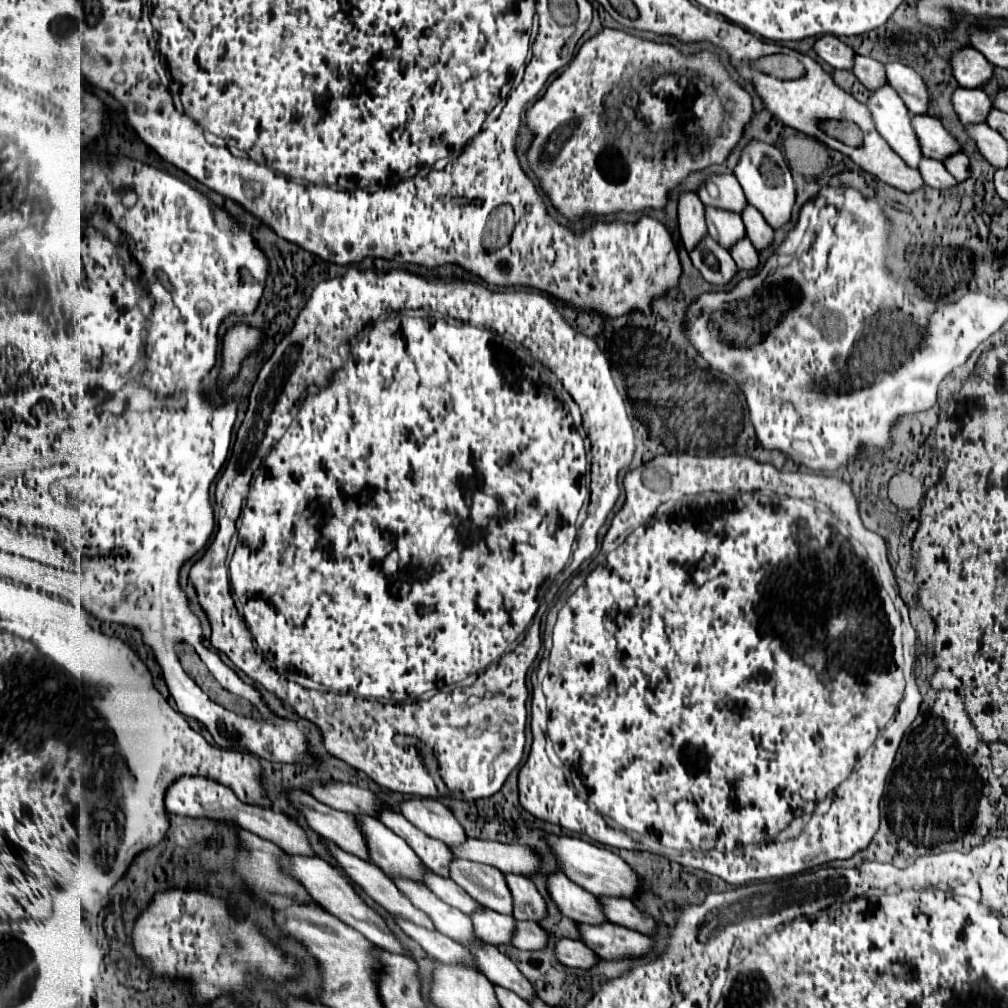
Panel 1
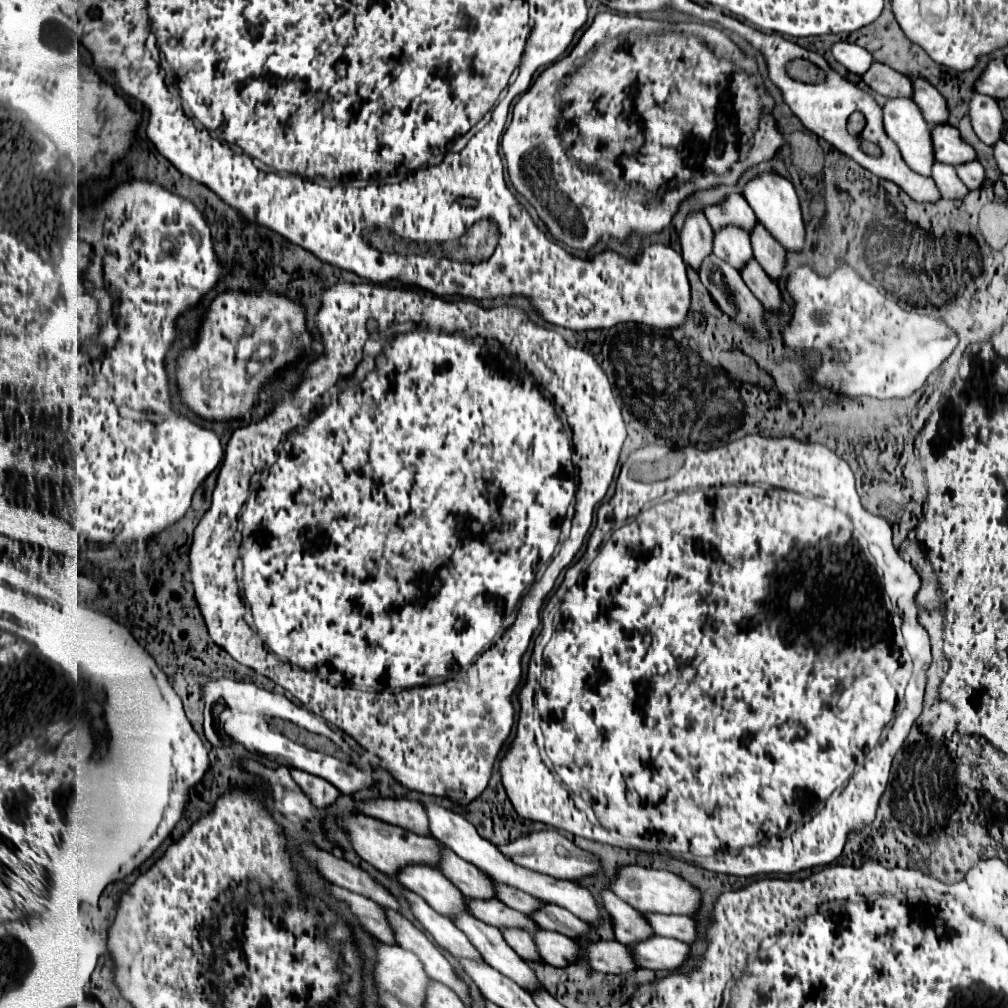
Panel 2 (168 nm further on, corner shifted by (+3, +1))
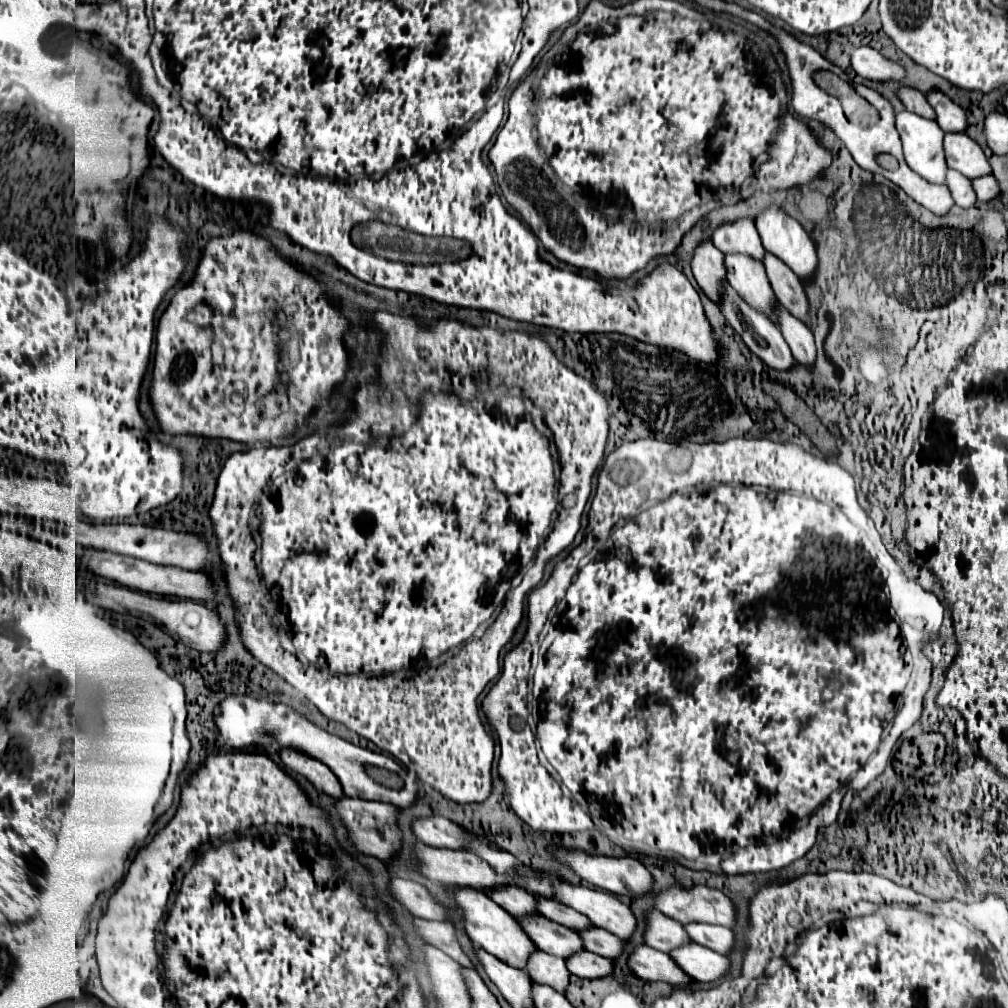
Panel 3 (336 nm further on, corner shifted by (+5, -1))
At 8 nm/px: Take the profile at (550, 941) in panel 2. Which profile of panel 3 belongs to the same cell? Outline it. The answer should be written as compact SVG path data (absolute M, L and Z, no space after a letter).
M592 952L574 954L574 958L566 960L566 968L580 978L604 978L608 974L614 974L614 960L602 958Z

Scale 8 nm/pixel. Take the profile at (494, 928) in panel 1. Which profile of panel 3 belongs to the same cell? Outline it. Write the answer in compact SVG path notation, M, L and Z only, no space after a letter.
M538 950L536 954L532 954L526 970L528 970L530 978L534 978L536 984L550 986L560 994L564 994L568 988L570 972L566 968L564 958L558 958L558 956L552 956L552 954Z

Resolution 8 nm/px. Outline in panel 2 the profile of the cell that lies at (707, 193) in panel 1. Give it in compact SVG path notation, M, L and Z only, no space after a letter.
M728 194L724 198L724 202L706 206L704 214L706 214L706 218L714 230L728 226L728 224L736 224L736 226L750 230L752 224L756 222L752 208L748 206L748 202L744 200L742 194Z

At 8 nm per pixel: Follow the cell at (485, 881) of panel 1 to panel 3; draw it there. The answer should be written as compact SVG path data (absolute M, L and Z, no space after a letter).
M536 896L536 898L538 898L538 912L544 918L548 918L552 922L558 922L562 926L568 926L572 930L594 928L592 920L588 916L584 916L584 914L578 914L574 908L562 904L562 902L556 902L552 898L540 898L540 896Z

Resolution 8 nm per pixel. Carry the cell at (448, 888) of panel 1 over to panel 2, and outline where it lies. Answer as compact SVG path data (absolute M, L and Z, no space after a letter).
M466 898L466 908L474 918L478 918L486 924L492 924L496 928L518 926L518 928L526 928L528 932L532 932L532 928L538 928L536 924L532 926L532 920L528 920L526 914L512 912L512 908L504 908L504 904L500 904L496 898L492 898L492 900Z

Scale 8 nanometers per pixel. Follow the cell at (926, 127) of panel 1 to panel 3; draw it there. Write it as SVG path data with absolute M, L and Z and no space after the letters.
M964 132L946 134L944 150L946 150L948 168L962 172L970 180L992 172L982 148Z

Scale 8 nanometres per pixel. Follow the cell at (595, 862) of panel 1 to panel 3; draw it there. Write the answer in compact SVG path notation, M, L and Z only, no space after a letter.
M670 886L668 890L656 894L654 902L656 910L666 912L666 916L682 924L704 922L726 928L736 926L734 902L724 892L708 886L694 886L694 888Z

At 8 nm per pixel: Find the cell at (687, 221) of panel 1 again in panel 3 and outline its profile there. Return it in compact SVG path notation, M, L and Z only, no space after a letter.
M702 242L696 248L696 254L692 258L692 272L700 290L710 300L720 304L726 292L722 286L722 282L726 282L726 268L724 268L724 254L712 242Z

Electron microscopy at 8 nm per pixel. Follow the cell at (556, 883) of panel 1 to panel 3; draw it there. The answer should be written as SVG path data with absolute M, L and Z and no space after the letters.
M652 910L648 914L648 920L650 920L650 928L646 932L646 944L660 950L660 952L672 952L676 948L682 948L688 944L692 944L692 938L688 936L688 932L684 930L684 924L666 916L666 914L660 914L658 910Z

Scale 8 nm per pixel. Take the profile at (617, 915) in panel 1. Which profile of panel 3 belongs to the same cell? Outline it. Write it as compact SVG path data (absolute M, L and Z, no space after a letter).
M688 924L686 932L692 936L694 942L708 946L720 954L730 954L736 948L736 936L730 928L724 926L710 926L710 924Z

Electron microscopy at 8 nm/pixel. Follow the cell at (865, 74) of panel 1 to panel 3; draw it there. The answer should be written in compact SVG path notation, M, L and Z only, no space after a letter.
M904 86L900 90L900 100L904 102L904 106L906 106L908 112L914 112L914 114L918 114L922 118L928 118L928 120L934 120L936 118L932 106L928 104L928 100L926 100L926 96L922 92Z

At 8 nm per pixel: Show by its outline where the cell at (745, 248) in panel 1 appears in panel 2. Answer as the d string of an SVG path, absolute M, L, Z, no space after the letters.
M752 258L750 262L744 264L744 268L740 270L742 280L746 282L746 286L752 290L752 294L770 310L778 310L782 296L778 286L772 282L772 278L764 272L764 268Z

